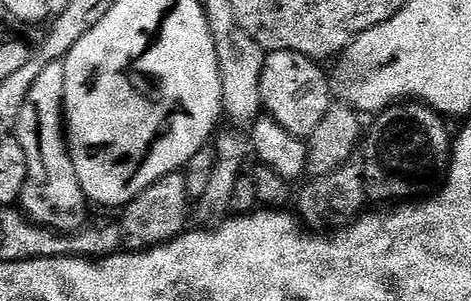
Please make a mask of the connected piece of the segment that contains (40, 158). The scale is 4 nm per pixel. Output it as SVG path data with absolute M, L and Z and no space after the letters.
M53 62L36 76L28 100L18 117L16 137L24 144L24 156L28 156L28 180L20 199L20 209L31 222L59 234L73 234L87 225L88 199L80 180L76 180L76 168L72 164L70 148L64 129L64 72L66 62Z

